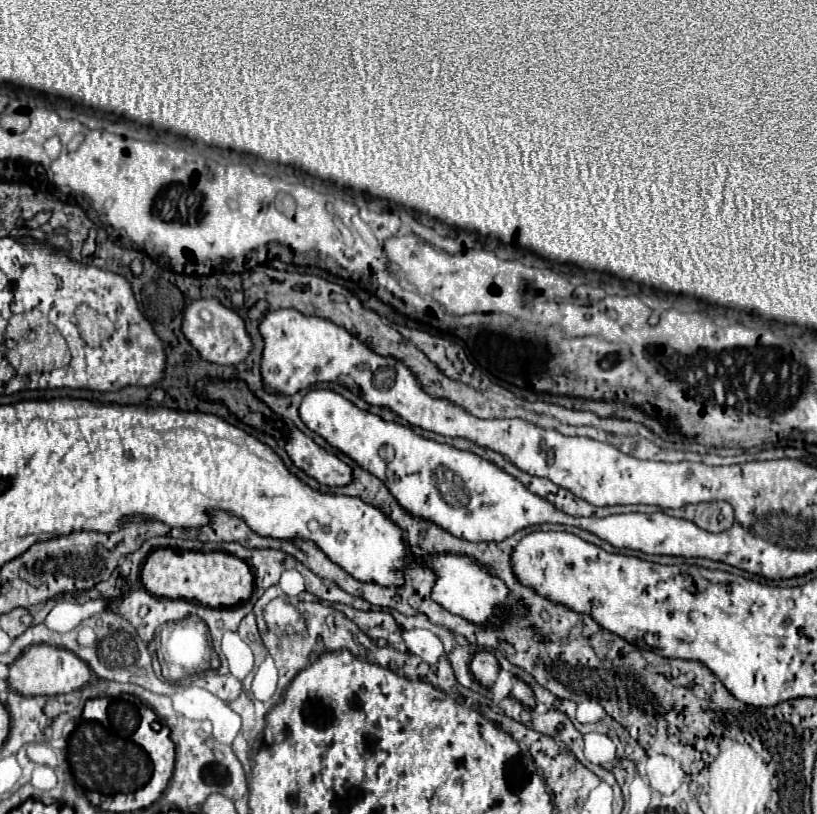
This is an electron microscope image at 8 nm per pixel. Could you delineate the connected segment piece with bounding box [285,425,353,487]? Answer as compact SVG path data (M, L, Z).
M287 425L285 431L285 451L289 453L291 461L309 477L315 477L319 483L329 487L349 485L353 481L353 469L347 463L343 463L337 455L319 447L311 437L301 433L293 425Z

